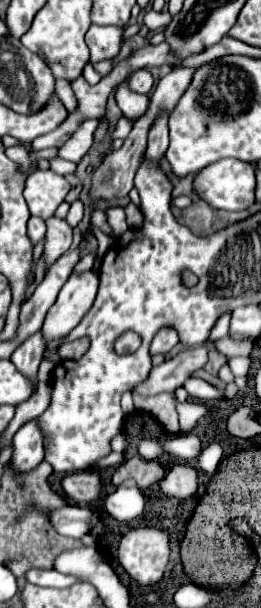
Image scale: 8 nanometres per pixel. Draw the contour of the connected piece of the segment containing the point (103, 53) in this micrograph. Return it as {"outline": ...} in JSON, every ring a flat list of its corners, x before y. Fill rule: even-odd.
{"outline":[[93,24,85,36,85,42,91,50,91,64,117,58,121,50,121,42,123,42,121,36,123,36,123,30,117,26,95,26]]}

